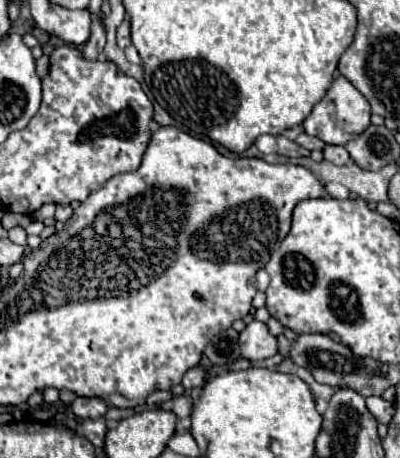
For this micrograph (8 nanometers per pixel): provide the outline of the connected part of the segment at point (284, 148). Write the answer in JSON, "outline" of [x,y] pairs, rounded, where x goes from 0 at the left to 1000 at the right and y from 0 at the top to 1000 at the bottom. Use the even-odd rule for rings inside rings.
{"outline":[[[695,295],[695,334],[710,343],[750,343],[750,338],[765,338],[770,330],[760,321],[750,321],[745,312],[725,308],[720,299]]]}

